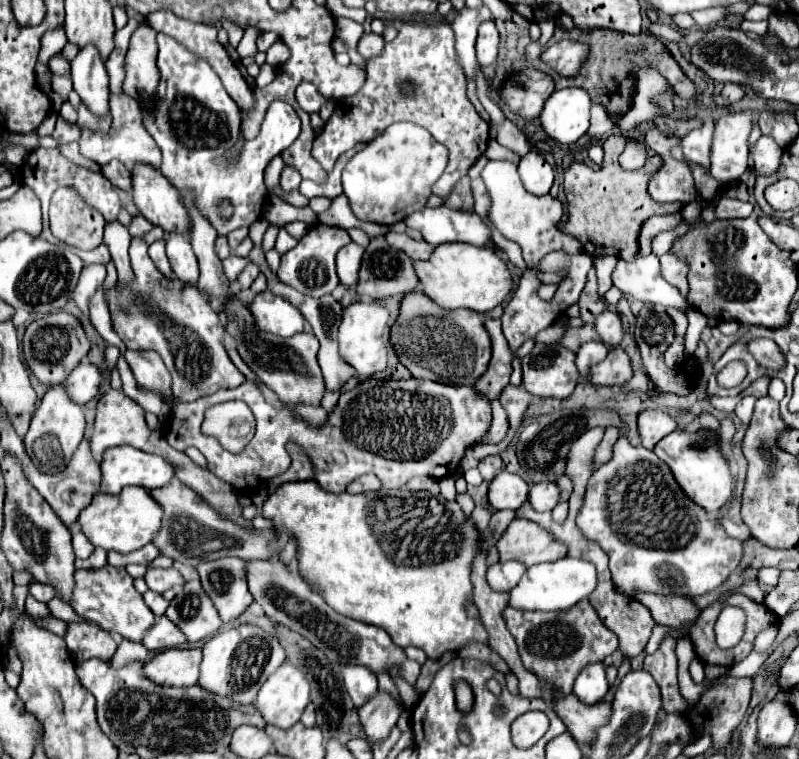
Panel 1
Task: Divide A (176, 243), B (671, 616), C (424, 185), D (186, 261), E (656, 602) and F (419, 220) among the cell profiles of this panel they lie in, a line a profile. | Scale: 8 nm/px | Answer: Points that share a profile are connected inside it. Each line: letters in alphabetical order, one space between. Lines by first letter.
A D
B E
C
F

